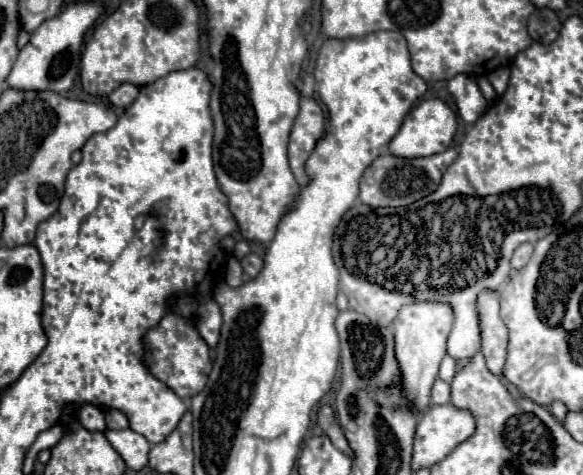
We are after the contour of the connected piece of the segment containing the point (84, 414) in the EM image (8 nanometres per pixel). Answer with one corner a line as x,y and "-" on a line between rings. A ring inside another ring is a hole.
83,404
83,408
79,410
79,424
89,430
89,432
105,432
107,426
105,426
105,418
103,418
103,412
97,410
95,406
91,404

